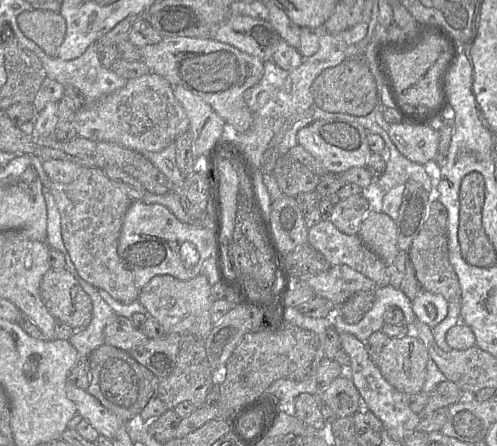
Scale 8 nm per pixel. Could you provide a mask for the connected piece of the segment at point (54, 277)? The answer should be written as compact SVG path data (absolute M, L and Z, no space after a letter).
M67 269L46 272L40 283L40 296L49 313L74 330L90 324L92 300Z

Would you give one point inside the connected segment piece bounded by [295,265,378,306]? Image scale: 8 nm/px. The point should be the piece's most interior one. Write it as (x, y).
(339, 282)

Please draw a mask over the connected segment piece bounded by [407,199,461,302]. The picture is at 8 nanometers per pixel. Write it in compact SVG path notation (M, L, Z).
M438 199L431 202L427 219L407 253L423 290L440 294L448 302L461 300L459 278L449 259L448 212Z

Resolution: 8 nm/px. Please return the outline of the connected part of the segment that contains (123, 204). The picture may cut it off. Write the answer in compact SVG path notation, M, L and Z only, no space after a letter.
M92 167L83 168L78 177L68 184L48 179L48 190L60 212L63 242L80 277L123 304L137 300L140 290L133 273L118 254L123 218L131 199L106 176L103 169Z

